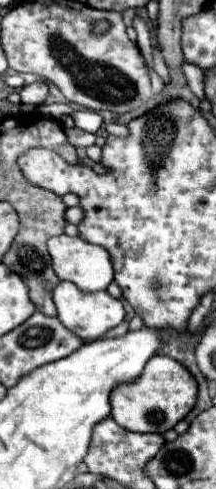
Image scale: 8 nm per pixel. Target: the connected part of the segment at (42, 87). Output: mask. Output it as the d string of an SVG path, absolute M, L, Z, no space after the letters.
M31 83L31 85L25 85L19 95L21 95L23 103L41 105L49 95L49 87L47 87L47 83Z

